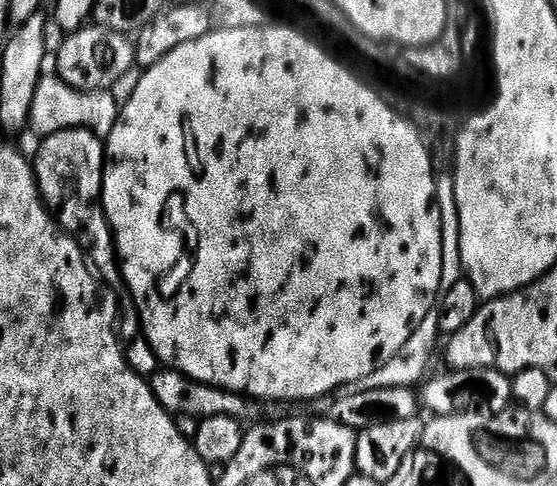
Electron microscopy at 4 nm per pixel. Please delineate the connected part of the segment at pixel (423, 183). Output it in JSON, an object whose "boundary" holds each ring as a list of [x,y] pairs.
{"boundary":[[[230,26],[227,30],[211,28],[200,40],[188,40],[188,44],[180,44],[160,60],[160,64],[152,64],[141,71],[142,79],[134,86],[130,99],[124,102],[120,110],[120,120],[112,128],[110,134],[105,135],[106,169],[102,171],[102,207],[107,220],[113,230],[113,240],[117,249],[117,261],[120,263],[121,281],[126,281],[130,294],[134,297],[134,306],[138,309],[138,318],[142,321],[141,333],[148,340],[152,352],[156,352],[159,363],[163,367],[179,370],[187,374],[192,380],[205,382],[208,386],[215,386],[221,390],[231,390],[234,394],[241,394],[251,400],[263,398],[267,404],[275,402],[306,402],[309,398],[322,398],[325,394],[333,395],[344,384],[352,384],[356,380],[364,380],[364,376],[372,376],[388,360],[408,344],[408,336],[416,332],[424,316],[435,313],[441,295],[441,269],[443,267],[443,245],[441,243],[441,213],[435,205],[437,192],[436,175],[430,171],[430,162],[424,161],[420,146],[416,144],[414,130],[406,126],[409,117],[394,118],[393,109],[385,109],[376,104],[376,99],[366,94],[353,82],[347,73],[338,70],[330,58],[323,58],[323,53],[317,41],[305,38],[295,27],[277,26]]]}

